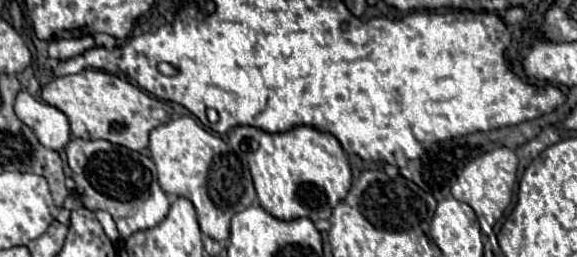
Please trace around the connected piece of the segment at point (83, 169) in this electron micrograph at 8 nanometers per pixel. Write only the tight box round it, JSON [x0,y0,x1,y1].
[66,138,170,238]

